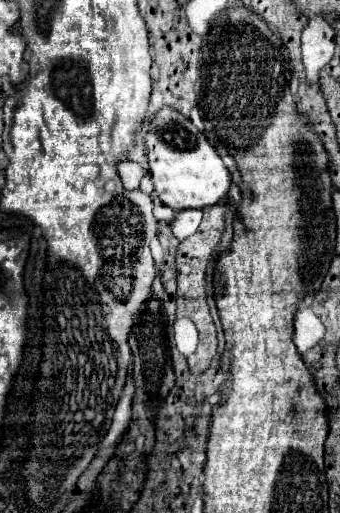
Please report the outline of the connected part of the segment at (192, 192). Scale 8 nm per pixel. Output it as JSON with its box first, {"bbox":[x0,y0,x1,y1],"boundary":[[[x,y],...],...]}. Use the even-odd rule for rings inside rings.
{"bbox":[144,107,232,211],"boundary":[[[170,107],[158,111],[144,141],[148,147],[148,169],[154,179],[154,193],[164,205],[172,207],[174,211],[204,209],[220,203],[228,195],[232,185],[228,167],[224,165],[218,151],[208,143],[208,139],[198,133],[190,119],[182,117],[178,111]]]}

